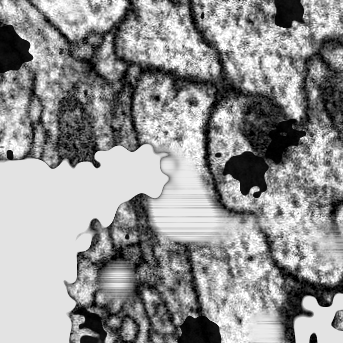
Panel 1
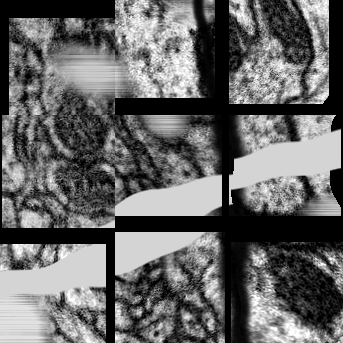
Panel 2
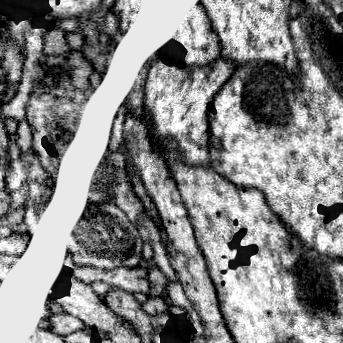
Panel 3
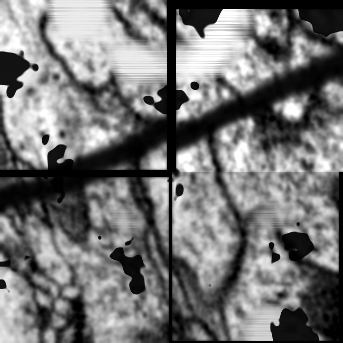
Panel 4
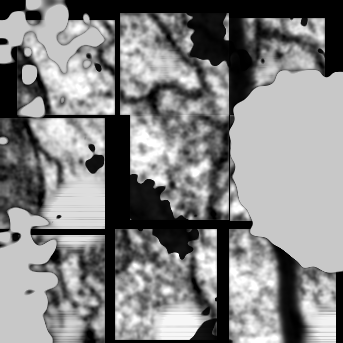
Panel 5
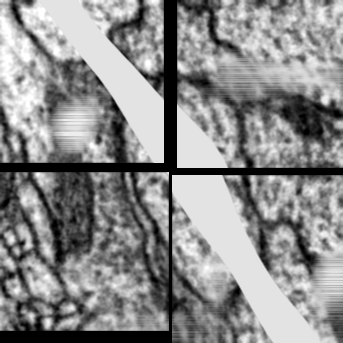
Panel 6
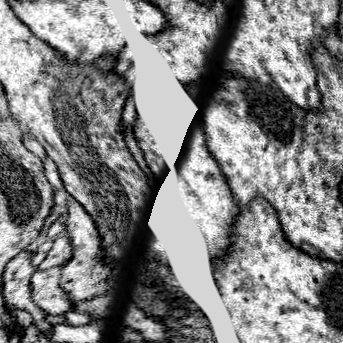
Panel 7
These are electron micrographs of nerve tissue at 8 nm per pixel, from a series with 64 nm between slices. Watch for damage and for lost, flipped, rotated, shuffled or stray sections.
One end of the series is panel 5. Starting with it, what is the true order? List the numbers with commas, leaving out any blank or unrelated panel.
5, 4, 6, 7, 1, 2, 3

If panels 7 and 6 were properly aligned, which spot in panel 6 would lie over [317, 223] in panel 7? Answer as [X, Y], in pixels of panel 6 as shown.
[333, 237]

